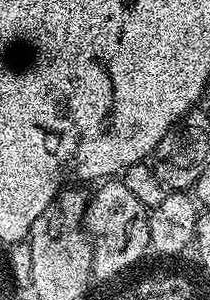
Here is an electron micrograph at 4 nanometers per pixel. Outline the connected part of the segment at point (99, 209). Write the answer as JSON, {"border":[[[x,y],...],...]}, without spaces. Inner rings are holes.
{"border":[[[105,180],[97,188],[97,191],[92,191],[89,203],[85,209],[84,227],[93,248],[92,277],[102,280],[108,274],[116,275],[117,270],[120,270],[122,266],[129,265],[129,262],[141,254],[141,249],[145,246],[145,242],[148,239],[149,210],[143,204],[139,204],[139,200],[135,200],[135,195],[125,187],[124,181]]]}

